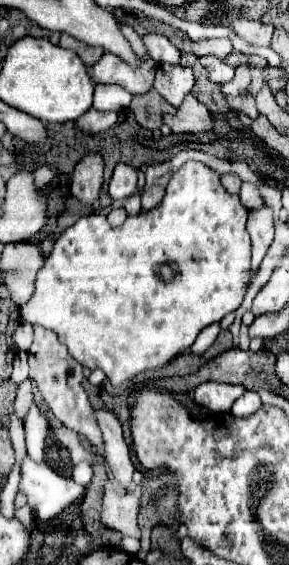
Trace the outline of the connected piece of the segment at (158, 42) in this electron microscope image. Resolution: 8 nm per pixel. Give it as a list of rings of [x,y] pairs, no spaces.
[[[146,34],[146,36],[142,36],[142,42],[144,42],[148,54],[152,56],[152,60],[168,62],[168,64],[178,64],[180,62],[180,50],[166,36]]]

